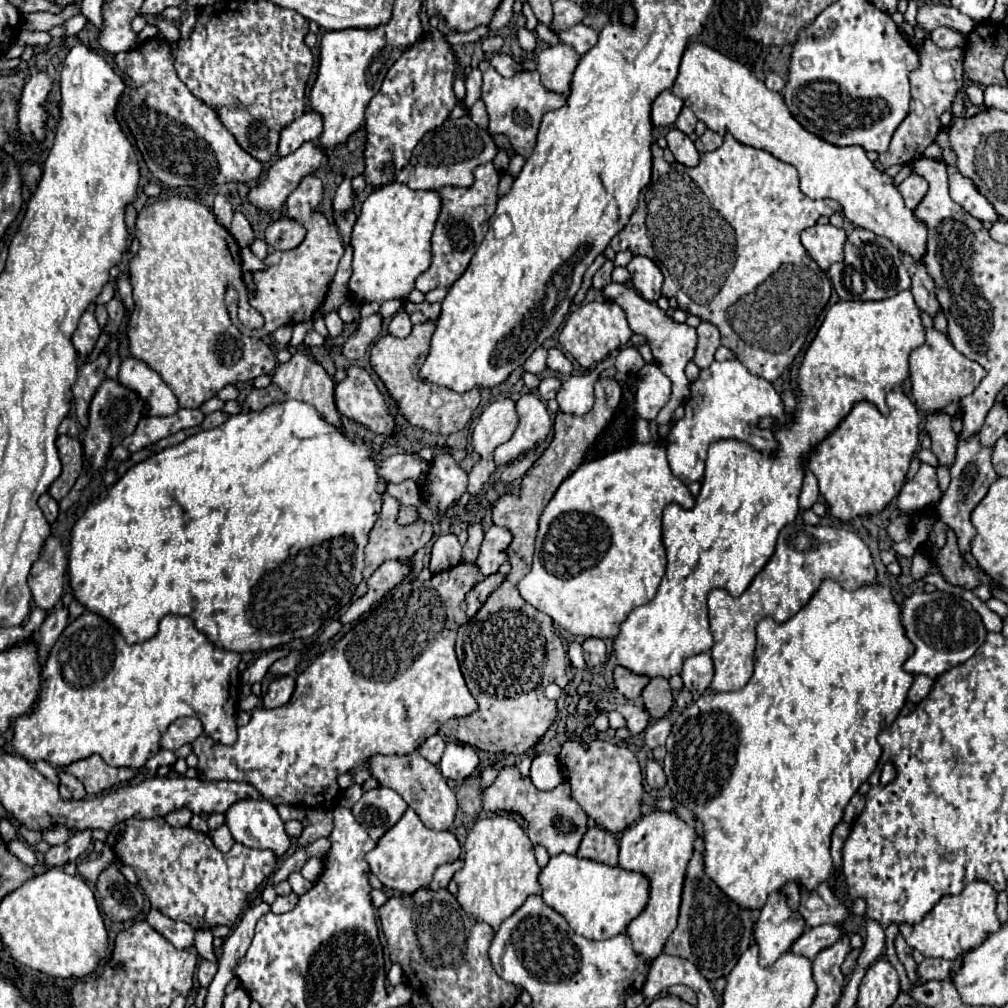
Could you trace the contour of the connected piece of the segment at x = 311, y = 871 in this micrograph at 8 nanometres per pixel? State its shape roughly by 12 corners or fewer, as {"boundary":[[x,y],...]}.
{"boundary":[[307,860],[300,870],[308,881],[315,883],[323,871],[322,860]]}

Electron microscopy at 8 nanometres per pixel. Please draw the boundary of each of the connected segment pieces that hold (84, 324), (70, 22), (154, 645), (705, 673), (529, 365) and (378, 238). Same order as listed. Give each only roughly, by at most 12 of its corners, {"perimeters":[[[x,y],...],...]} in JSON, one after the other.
{"perimeters":[[[86,311],[72,335],[78,355],[86,357],[100,337],[100,325]],[[82,15],[62,23],[66,37],[76,33],[88,23]],[[84,611],[12,747],[138,769],[178,717],[236,743],[240,653]],[[710,653],[684,661],[686,689],[704,693],[714,677]],[[538,347],[524,363],[524,371],[540,375],[548,369],[548,349]],[[392,183],[352,231],[354,303],[406,299],[440,197]]]}

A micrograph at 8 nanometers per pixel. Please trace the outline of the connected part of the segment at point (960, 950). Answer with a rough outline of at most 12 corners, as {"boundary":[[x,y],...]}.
{"boundary":[[972,881],[918,925],[908,947],[960,963],[1002,923],[996,891]]}

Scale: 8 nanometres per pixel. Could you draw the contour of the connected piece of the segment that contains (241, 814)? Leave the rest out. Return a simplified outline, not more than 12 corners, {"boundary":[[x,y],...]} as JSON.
{"boundary":[[246,797],[224,815],[234,841],[288,851],[290,837],[272,803]]}

